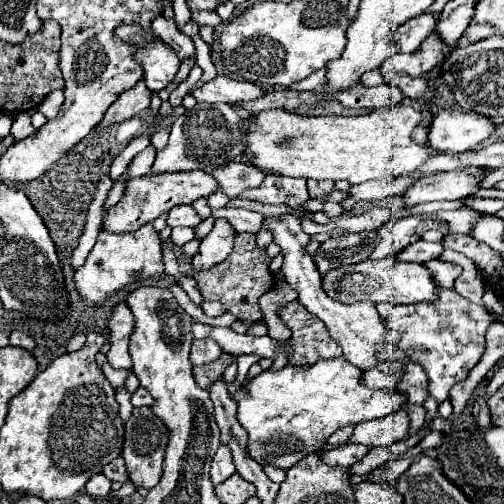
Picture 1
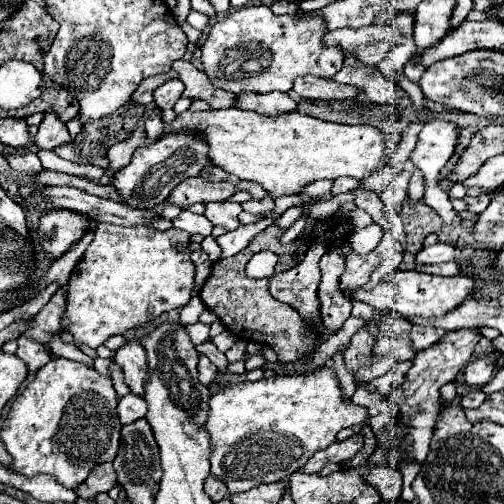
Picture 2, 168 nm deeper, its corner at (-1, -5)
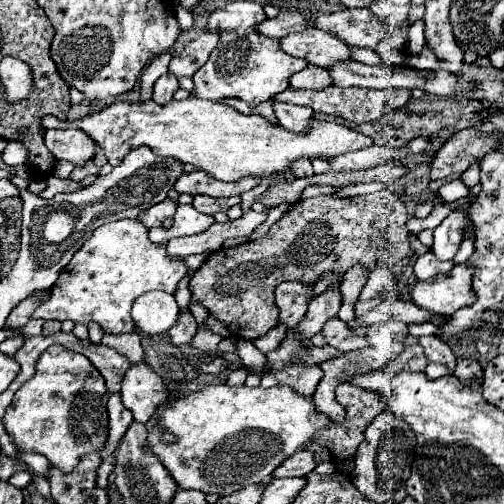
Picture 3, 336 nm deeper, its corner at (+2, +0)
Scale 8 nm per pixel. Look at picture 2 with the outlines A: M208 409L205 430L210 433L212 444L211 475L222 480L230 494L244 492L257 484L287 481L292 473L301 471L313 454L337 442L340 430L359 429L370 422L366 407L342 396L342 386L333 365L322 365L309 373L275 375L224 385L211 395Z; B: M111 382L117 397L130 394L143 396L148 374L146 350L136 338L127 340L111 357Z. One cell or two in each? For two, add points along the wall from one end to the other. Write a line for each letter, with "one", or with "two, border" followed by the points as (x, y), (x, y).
A: one
B: two, border (112, 361), (120, 368), (124, 382), (130, 390)

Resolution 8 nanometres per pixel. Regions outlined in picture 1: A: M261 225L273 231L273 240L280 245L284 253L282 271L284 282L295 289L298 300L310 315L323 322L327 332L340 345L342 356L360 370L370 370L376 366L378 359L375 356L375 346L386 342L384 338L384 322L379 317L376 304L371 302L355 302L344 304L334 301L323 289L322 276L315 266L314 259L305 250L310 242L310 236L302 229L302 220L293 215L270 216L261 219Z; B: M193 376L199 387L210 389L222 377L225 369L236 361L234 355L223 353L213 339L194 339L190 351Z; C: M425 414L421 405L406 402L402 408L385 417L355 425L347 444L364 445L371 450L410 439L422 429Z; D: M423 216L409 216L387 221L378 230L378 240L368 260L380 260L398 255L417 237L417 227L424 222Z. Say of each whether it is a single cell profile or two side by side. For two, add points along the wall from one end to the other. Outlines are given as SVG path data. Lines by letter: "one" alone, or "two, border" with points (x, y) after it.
A: one
B: two, border (222, 352), (211, 362), (194, 366)
C: two, border (401, 409), (409, 417), (405, 438)
D: one

